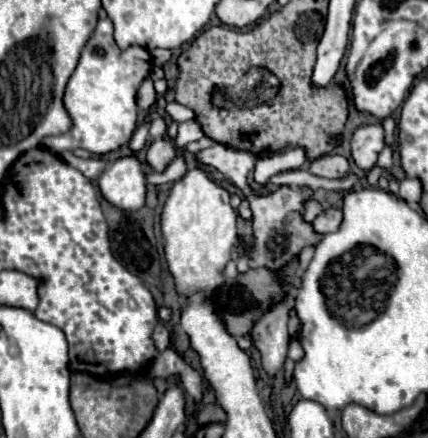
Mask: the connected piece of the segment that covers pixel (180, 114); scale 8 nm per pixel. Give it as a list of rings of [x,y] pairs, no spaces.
[[[175,101],[167,103],[165,109],[163,109],[163,113],[169,115],[169,117],[171,117],[173,121],[177,121],[177,123],[183,123],[183,121],[189,121],[189,119],[195,117],[195,113],[193,113],[191,109],[187,109],[187,107],[183,107],[183,105],[175,103]]]

